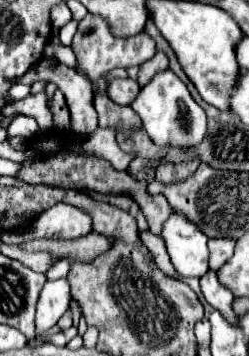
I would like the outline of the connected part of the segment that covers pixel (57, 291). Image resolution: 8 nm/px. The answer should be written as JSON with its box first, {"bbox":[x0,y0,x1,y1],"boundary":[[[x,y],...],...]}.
{"bbox":[35,278,71,336],"boundary":[[[65,278],[45,284],[35,312],[35,336],[43,336],[49,328],[57,324],[57,320],[69,308],[69,300],[71,291]]]}

